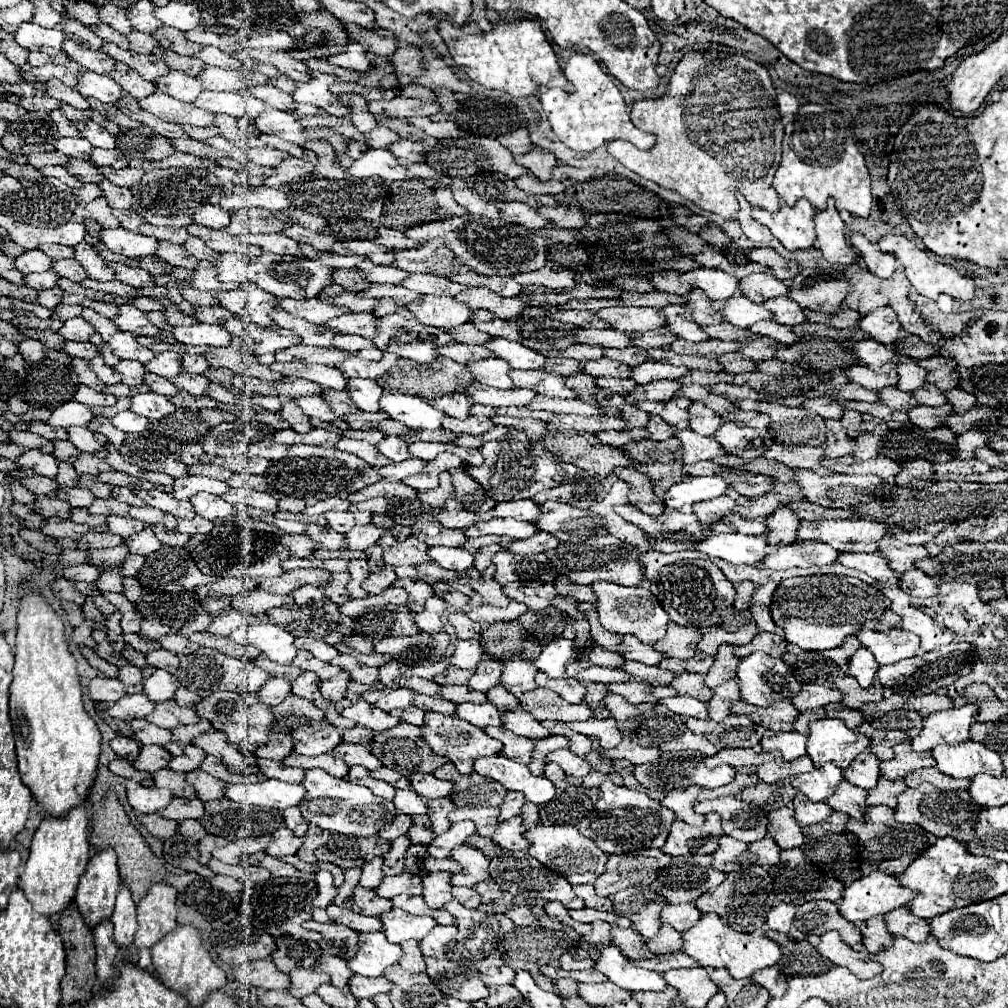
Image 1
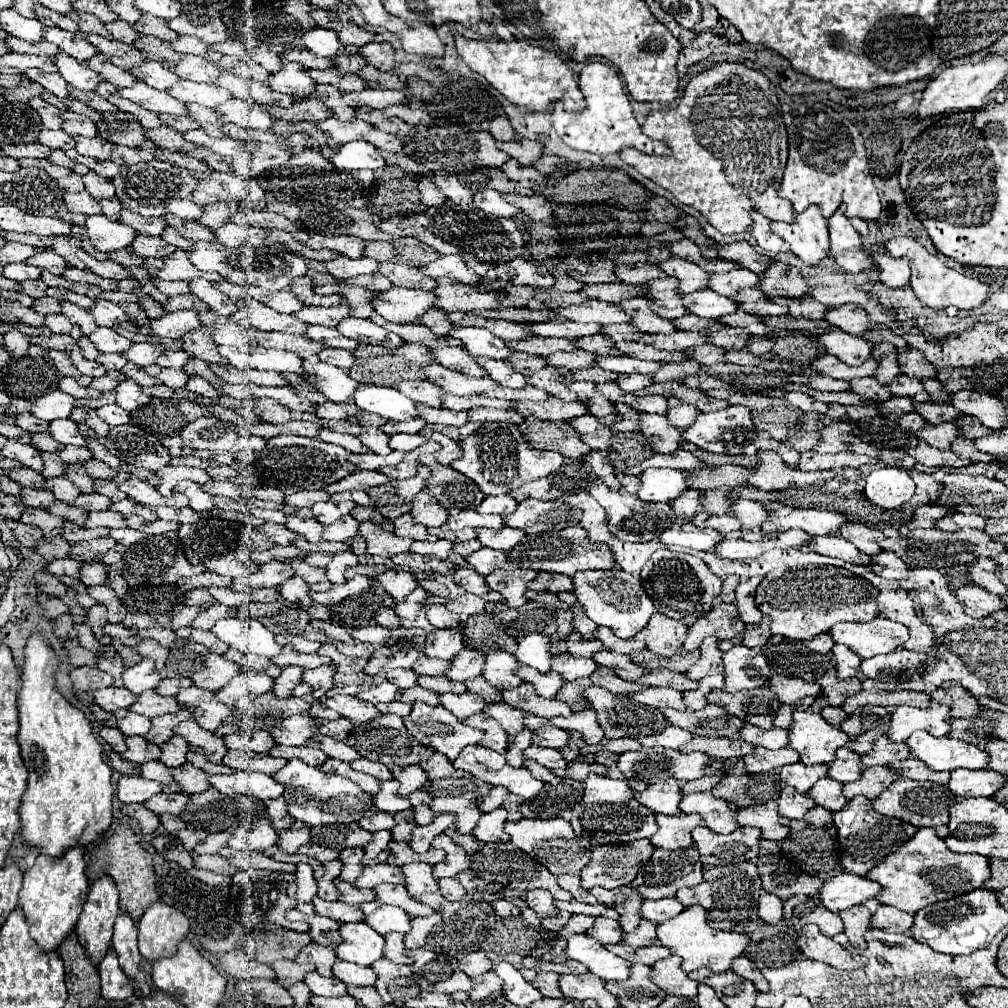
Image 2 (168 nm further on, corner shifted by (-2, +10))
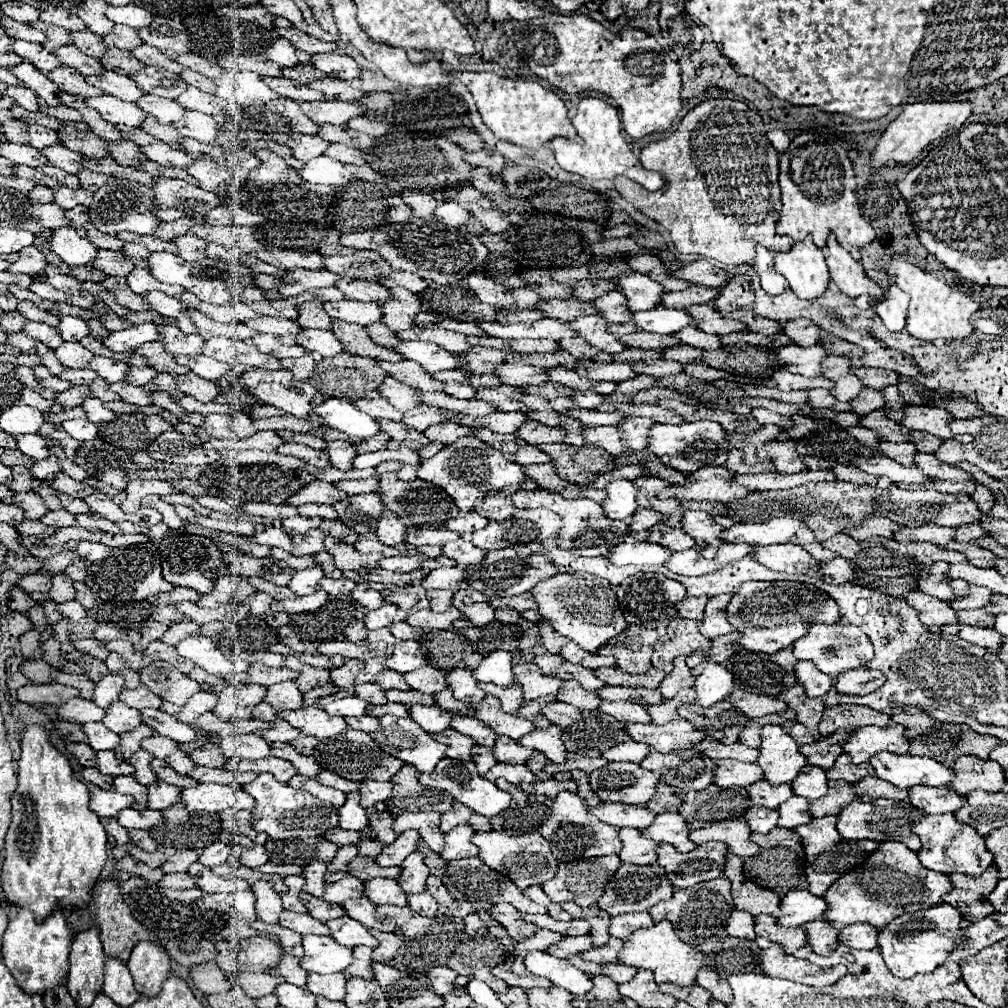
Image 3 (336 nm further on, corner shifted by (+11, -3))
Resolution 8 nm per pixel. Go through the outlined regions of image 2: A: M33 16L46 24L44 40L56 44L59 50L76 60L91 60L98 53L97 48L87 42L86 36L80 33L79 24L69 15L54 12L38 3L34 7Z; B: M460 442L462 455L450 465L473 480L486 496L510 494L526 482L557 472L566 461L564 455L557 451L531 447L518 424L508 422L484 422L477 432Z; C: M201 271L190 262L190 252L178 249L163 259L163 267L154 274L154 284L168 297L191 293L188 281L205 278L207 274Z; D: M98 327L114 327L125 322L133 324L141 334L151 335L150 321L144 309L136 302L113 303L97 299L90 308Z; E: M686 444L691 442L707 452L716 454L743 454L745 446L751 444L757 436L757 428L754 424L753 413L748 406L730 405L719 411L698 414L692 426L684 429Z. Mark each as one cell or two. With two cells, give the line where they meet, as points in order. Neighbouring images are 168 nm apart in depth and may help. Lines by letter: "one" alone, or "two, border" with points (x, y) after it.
A: two, border (47, 26), (57, 26), (63, 30), (79, 33)
B: one
C: two, border (155, 279), (171, 280), (187, 281)
D: two, border (112, 303), (116, 303), (124, 311), (129, 321)
E: one

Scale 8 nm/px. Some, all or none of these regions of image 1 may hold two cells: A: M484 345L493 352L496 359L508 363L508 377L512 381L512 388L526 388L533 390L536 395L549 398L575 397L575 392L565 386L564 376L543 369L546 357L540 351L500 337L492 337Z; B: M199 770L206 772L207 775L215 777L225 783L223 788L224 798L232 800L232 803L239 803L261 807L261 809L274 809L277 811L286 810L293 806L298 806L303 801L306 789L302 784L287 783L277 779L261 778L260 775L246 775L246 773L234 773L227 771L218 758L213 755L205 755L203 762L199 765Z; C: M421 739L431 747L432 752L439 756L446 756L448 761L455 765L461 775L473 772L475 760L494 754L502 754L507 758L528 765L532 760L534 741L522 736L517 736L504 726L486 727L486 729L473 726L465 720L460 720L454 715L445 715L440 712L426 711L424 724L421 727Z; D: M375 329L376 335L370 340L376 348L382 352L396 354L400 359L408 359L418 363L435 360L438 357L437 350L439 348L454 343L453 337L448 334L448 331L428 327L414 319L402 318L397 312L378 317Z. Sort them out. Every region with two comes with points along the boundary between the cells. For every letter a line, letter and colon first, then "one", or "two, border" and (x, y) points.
A: two, border (510, 369), (526, 369), (542, 369)
B: two, border (260, 779), (253, 782), (230, 782), (225, 785)
C: two, border (483, 730), (501, 744), (502, 753)
D: one

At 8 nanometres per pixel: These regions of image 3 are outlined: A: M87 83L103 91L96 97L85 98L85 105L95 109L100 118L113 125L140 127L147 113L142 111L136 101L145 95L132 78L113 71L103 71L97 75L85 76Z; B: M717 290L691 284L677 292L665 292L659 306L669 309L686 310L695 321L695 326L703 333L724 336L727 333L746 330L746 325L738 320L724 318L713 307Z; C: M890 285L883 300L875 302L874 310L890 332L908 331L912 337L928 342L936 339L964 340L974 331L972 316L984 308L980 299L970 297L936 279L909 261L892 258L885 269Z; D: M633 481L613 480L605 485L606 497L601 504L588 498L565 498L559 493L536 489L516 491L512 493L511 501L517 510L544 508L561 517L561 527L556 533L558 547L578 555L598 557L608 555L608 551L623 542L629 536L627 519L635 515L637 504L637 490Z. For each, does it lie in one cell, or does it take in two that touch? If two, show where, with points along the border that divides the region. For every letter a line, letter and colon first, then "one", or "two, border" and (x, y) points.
A: two, border (103, 94), (109, 94), (135, 103)
B: two, border (711, 303), (696, 303), (684, 309)
C: two, border (890, 283), (894, 283), (908, 296), (905, 329)
D: two, border (601, 504), (602, 511), (609, 518), (623, 519), (625, 521)

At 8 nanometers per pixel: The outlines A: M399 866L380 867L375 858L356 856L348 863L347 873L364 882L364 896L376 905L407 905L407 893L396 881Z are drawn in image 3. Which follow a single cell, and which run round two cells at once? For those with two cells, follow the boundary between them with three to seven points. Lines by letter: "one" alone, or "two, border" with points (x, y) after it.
A: two, border (395, 878), (370, 877), (364, 882)

